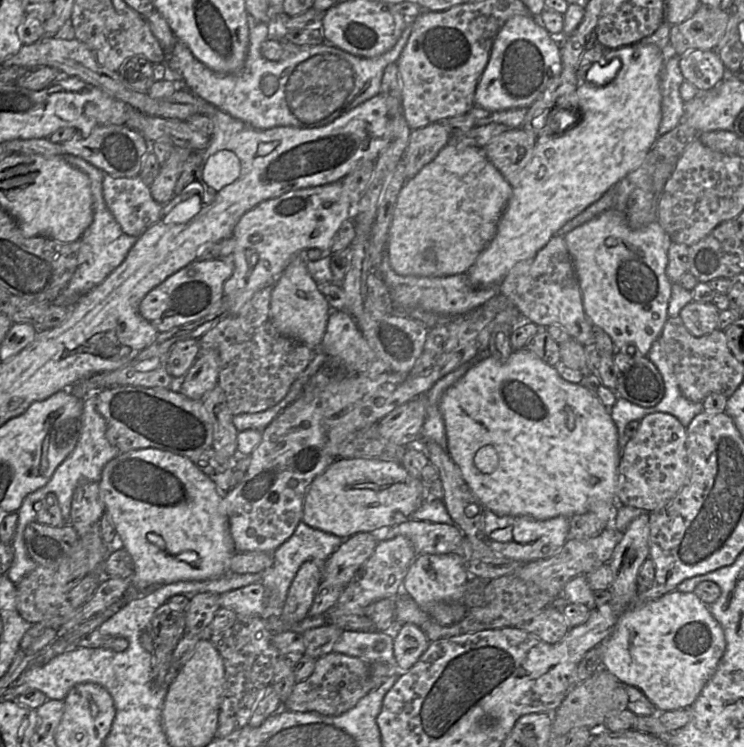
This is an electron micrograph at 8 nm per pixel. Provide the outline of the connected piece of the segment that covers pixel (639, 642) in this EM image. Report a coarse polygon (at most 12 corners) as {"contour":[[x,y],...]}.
{"contour":[[674,590],[624,608],[602,666],[659,713],[689,709],[726,640]]}

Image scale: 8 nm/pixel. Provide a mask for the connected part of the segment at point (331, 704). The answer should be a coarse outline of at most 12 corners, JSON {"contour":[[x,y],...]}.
{"contour":[[331,651],[283,702],[345,713],[373,690],[372,665]]}

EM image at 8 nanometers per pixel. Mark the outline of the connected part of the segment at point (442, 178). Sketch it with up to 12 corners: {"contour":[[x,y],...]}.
{"contour":[[445,145],[401,188],[388,264],[466,273],[512,187],[481,147]]}

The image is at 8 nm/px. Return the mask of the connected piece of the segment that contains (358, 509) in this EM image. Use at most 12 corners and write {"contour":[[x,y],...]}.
{"contour":[[337,458],[303,521],[342,538],[411,519],[426,485],[400,463]]}

